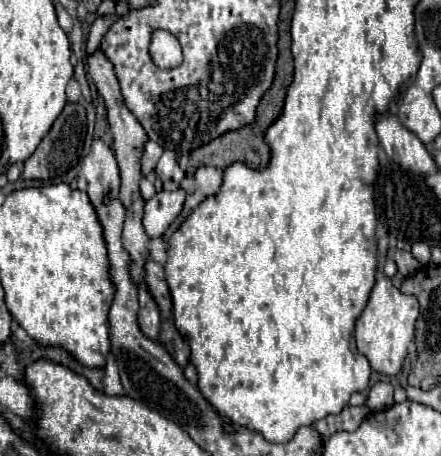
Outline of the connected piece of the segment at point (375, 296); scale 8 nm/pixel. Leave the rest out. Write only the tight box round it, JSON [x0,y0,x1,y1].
[354,278,418,376]

